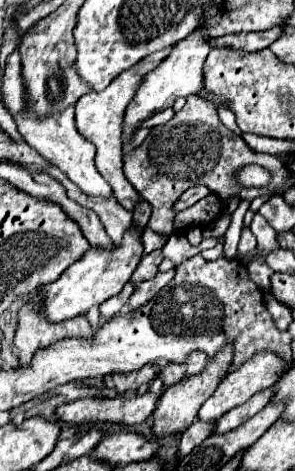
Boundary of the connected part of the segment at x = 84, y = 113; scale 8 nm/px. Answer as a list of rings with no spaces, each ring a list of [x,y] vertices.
[[[169,49],[157,51],[147,55],[147,59],[139,61],[135,67],[131,67],[131,71],[123,71],[123,75],[119,75],[115,79],[115,83],[111,83],[111,87],[107,87],[101,93],[87,93],[83,95],[77,105],[75,105],[75,123],[79,133],[91,141],[97,147],[97,171],[107,179],[107,183],[113,187],[115,199],[127,209],[133,211],[133,207],[141,201],[141,197],[137,195],[135,187],[131,187],[131,183],[125,179],[123,175],[123,151],[121,151],[121,123],[123,123],[123,115],[125,115],[125,107],[131,101],[131,97],[135,95],[137,87],[139,87],[139,79],[143,79],[143,75],[147,75],[147,71],[155,69],[161,59],[167,57]]]

